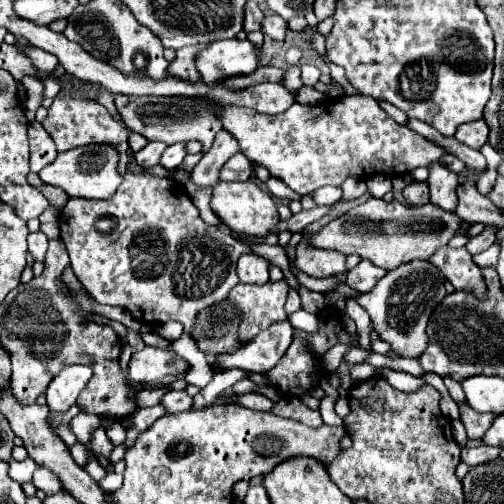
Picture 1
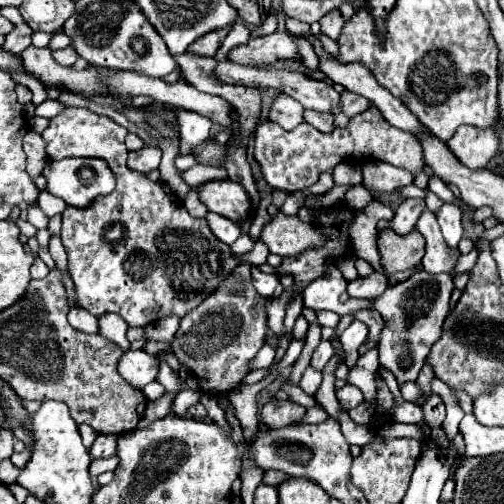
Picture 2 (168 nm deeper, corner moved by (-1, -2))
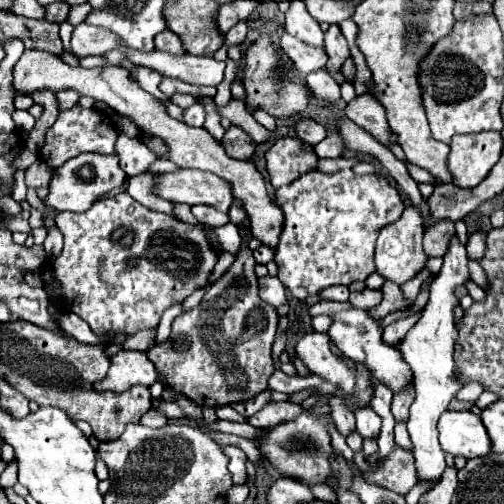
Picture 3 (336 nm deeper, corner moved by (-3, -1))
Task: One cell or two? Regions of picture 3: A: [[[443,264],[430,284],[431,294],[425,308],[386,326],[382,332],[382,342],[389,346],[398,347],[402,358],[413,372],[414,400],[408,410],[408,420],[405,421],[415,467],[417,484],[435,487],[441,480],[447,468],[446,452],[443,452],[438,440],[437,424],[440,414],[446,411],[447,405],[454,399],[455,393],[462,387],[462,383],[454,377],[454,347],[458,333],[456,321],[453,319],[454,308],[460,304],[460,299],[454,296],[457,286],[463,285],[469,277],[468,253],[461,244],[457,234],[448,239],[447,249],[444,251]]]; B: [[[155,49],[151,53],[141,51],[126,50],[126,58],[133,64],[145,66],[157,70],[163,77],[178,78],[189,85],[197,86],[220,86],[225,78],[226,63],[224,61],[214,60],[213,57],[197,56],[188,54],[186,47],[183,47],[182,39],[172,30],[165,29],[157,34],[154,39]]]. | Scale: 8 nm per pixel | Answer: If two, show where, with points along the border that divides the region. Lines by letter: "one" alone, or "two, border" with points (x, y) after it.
A: two, border (422, 310), (418, 319), (407, 330), (397, 346)
B: two, border (156, 50), (160, 49), (176, 56), (187, 54)

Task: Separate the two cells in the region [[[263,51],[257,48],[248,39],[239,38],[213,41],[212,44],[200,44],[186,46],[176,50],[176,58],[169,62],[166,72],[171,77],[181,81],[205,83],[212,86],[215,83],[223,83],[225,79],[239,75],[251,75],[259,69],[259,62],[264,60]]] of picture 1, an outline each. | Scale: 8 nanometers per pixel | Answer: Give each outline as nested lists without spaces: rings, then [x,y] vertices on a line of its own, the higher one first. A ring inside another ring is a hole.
[[[248,39],[213,41],[195,55],[195,67],[201,83],[212,86],[239,75],[251,75],[264,60],[263,51]]]
[[[200,44],[176,50],[176,58],[170,61],[166,68],[167,74],[181,81],[191,82],[191,84],[201,82],[200,73],[195,67],[195,55],[206,47],[207,44]]]

